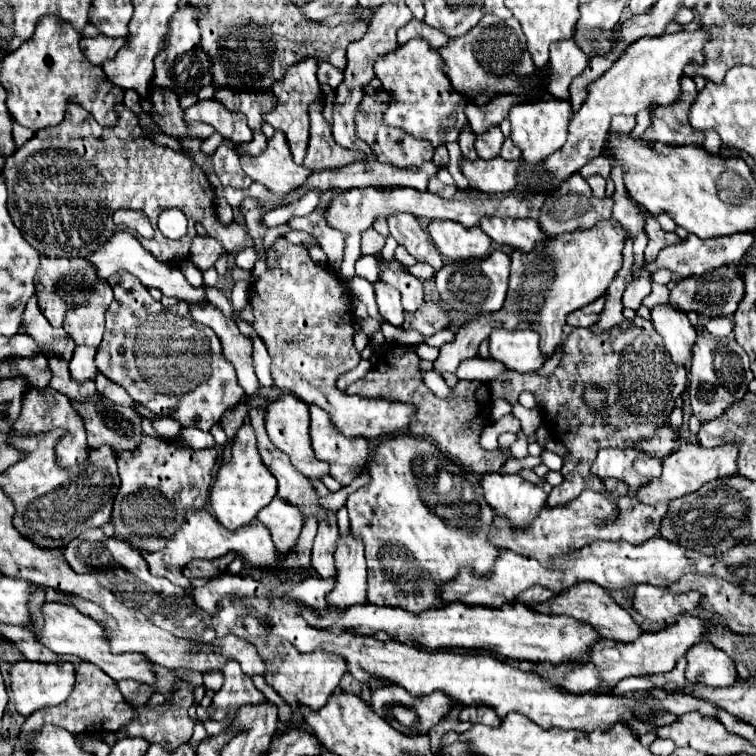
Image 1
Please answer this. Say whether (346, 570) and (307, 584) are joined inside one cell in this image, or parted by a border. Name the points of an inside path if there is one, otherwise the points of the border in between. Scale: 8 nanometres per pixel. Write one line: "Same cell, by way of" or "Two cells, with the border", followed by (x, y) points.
Two cells, with the border (327, 609), (326, 597), (328, 597), (329, 592), (331, 592), (331, 590), (333, 589), (334, 578)

